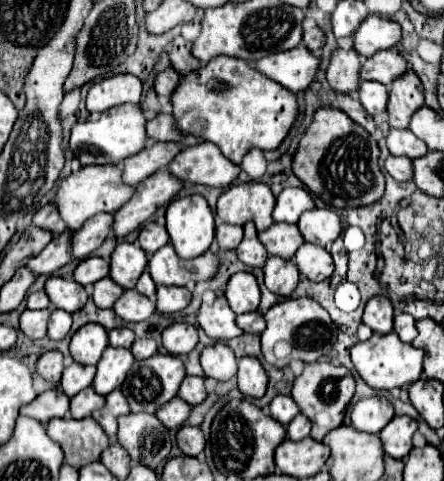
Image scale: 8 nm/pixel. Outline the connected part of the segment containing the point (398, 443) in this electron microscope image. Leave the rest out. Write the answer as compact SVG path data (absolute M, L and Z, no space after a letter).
M394 416L386 428L380 432L384 452L392 458L404 460L412 450L412 434L418 430L418 422L410 416Z

